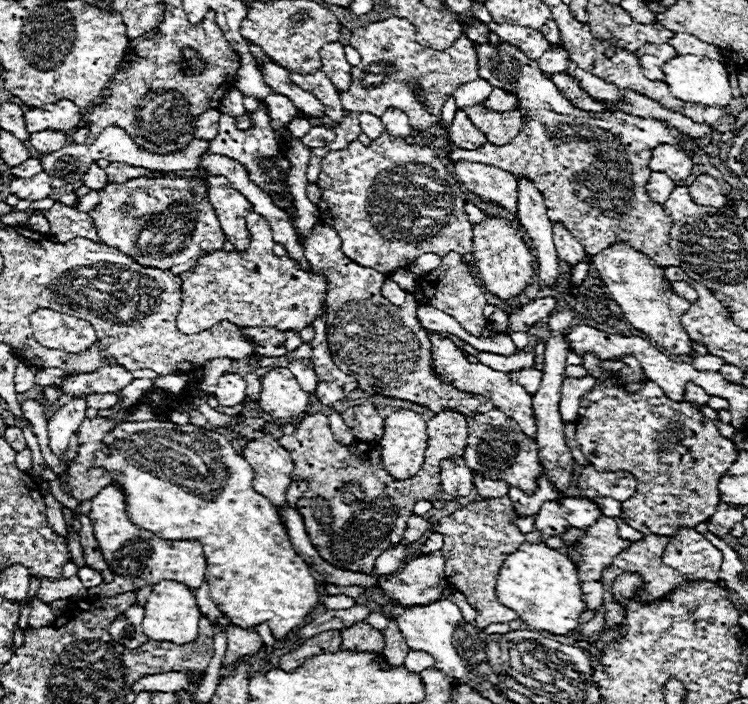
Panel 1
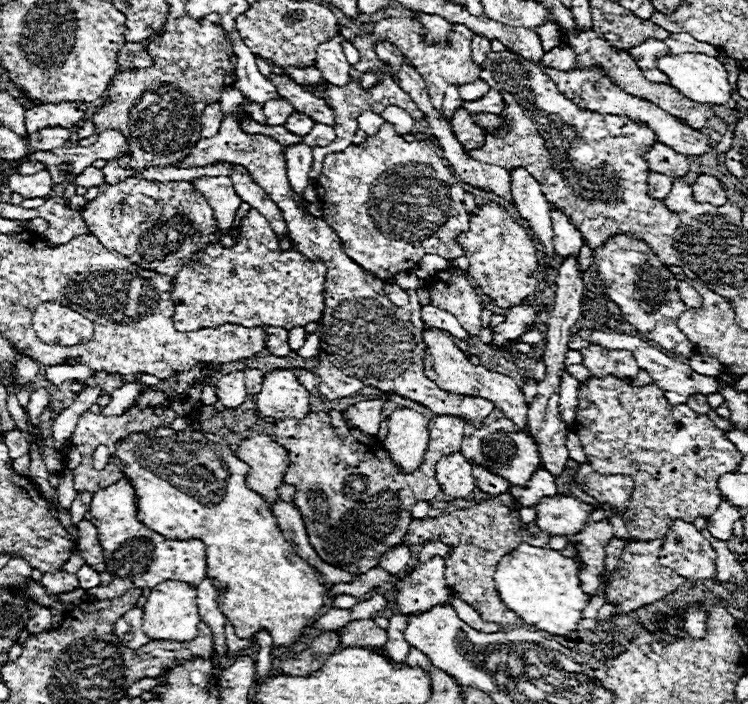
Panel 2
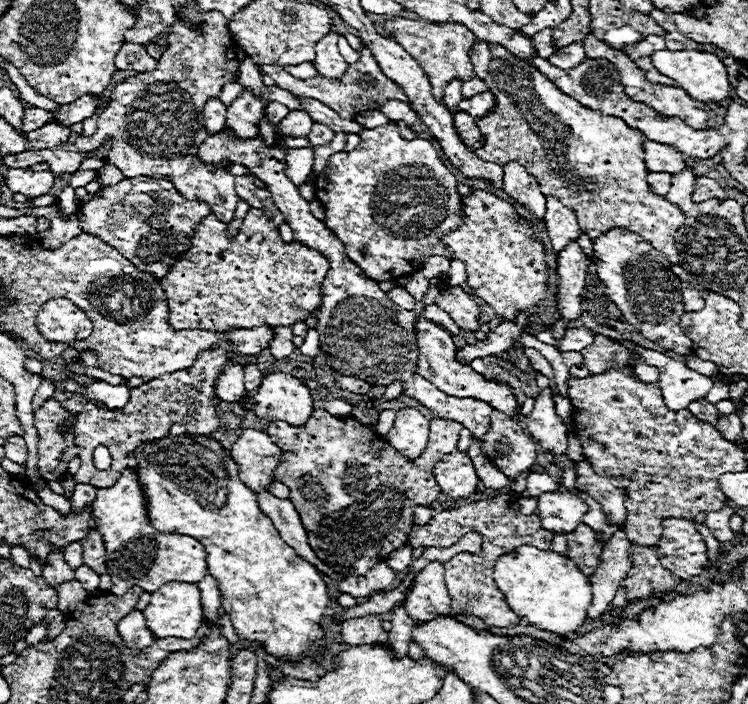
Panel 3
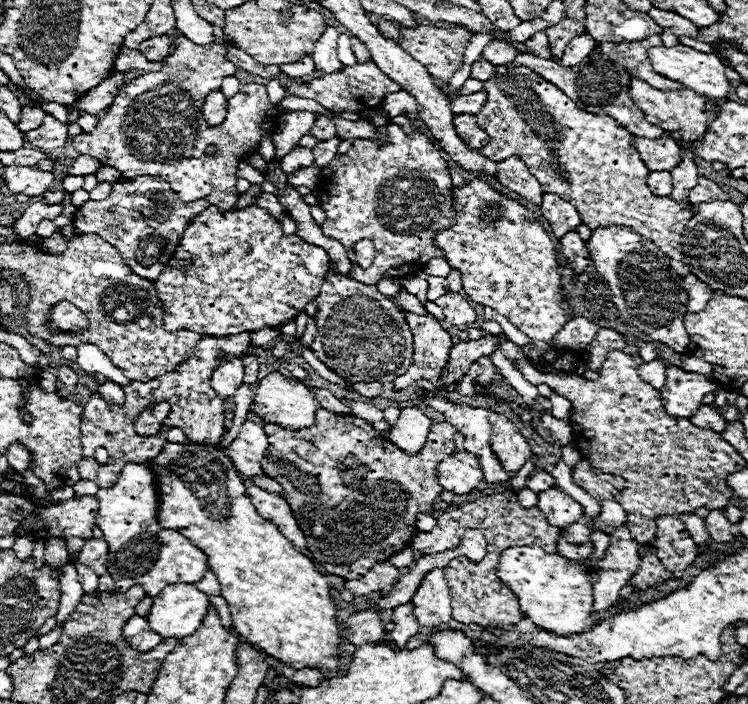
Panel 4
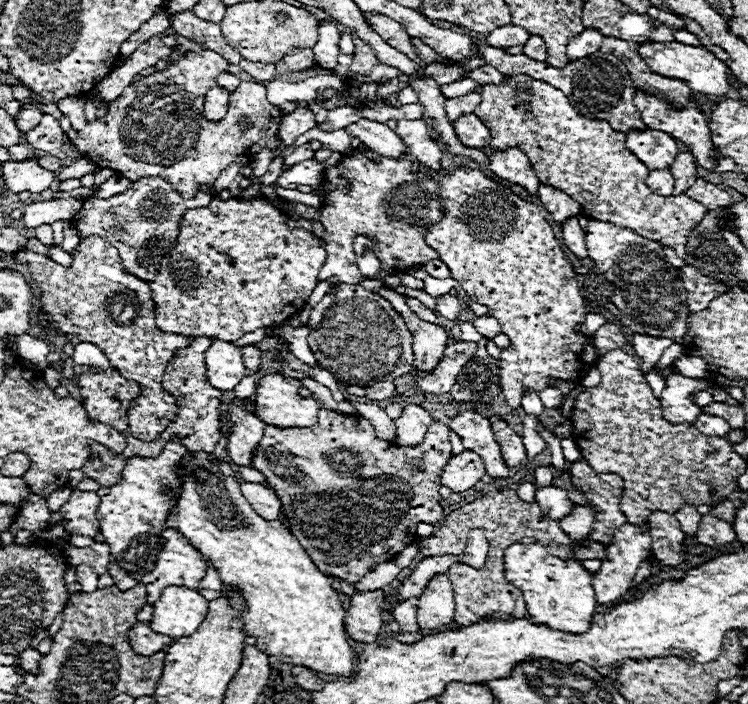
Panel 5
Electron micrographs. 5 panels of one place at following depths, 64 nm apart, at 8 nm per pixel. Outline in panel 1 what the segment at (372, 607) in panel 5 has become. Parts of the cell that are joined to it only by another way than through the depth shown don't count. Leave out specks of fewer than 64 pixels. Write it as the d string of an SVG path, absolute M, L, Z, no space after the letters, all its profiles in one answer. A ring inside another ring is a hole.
M356 622L350 628L342 630L342 650L356 650L356 652L372 652L380 654L384 648L384 636L380 630L372 628L366 622Z

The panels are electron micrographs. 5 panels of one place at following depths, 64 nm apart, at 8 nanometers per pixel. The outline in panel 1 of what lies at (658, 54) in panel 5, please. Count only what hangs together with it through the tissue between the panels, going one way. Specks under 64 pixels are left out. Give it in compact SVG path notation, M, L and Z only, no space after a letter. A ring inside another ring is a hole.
M684 54L684 56L676 56L676 58L668 60L662 66L662 72L668 76L666 82L672 88L672 94L684 102L696 102L696 104L704 104L704 106L726 106L732 100L726 66L718 60L710 60L706 56Z

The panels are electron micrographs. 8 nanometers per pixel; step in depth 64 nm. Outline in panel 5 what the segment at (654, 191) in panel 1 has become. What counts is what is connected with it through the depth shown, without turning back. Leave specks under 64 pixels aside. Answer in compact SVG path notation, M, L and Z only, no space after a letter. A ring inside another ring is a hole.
M668 168L650 170L650 174L646 178L646 184L648 184L648 188L652 188L652 192L662 194L662 196L668 196L668 194L674 192L674 176Z

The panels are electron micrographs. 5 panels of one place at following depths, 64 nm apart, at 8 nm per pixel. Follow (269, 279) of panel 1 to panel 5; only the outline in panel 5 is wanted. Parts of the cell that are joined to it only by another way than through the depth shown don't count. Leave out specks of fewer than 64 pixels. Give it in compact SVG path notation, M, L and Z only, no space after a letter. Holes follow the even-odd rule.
M264 196L252 200L218 200L212 198L204 208L190 208L178 222L178 238L170 252L160 260L158 274L150 282L156 328L182 336L216 336L234 342L256 328L274 328L300 310L286 310L286 306L302 308L318 284L318 272L326 262L326 250L316 236L304 228L288 228L288 214Z

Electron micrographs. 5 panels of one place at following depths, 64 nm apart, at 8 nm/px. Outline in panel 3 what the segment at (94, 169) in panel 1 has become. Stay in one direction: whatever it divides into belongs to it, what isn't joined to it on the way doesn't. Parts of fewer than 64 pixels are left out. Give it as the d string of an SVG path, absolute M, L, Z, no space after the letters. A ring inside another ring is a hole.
M86 170L86 172L74 172L74 174L70 176L68 184L70 184L72 188L80 188L80 186L88 184L88 180L96 180L96 172L92 172L92 170Z

